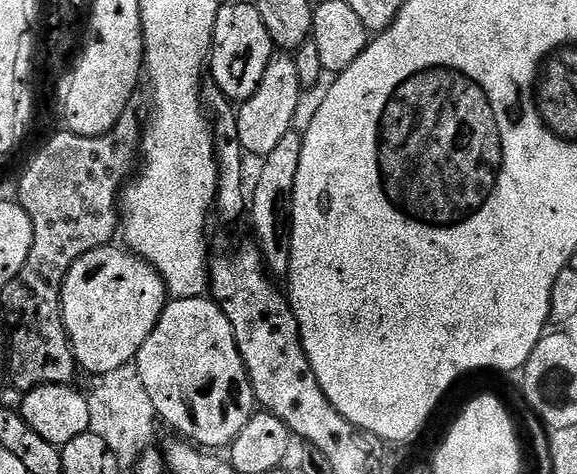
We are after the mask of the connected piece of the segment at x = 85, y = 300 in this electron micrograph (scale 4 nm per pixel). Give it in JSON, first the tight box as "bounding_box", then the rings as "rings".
{"bounding_box":[63,247,169,378],"rings":[[[115,247],[98,248],[77,258],[63,283],[63,325],[71,342],[75,363],[82,371],[84,368],[92,372],[95,378],[134,361],[169,303],[169,293],[155,267],[134,252]]]}

